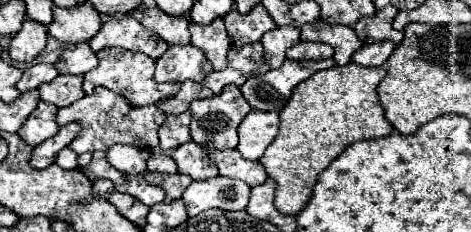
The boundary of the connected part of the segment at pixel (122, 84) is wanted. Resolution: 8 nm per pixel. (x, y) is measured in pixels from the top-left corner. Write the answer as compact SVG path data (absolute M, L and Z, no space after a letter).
M111 47L103 49L97 53L99 65L85 73L85 83L83 89L85 93L93 93L97 87L107 87L115 93L121 93L133 107L143 107L143 105L153 105L159 99L171 97L179 91L179 83L157 83L155 81L155 61L143 53L133 53L121 47Z

